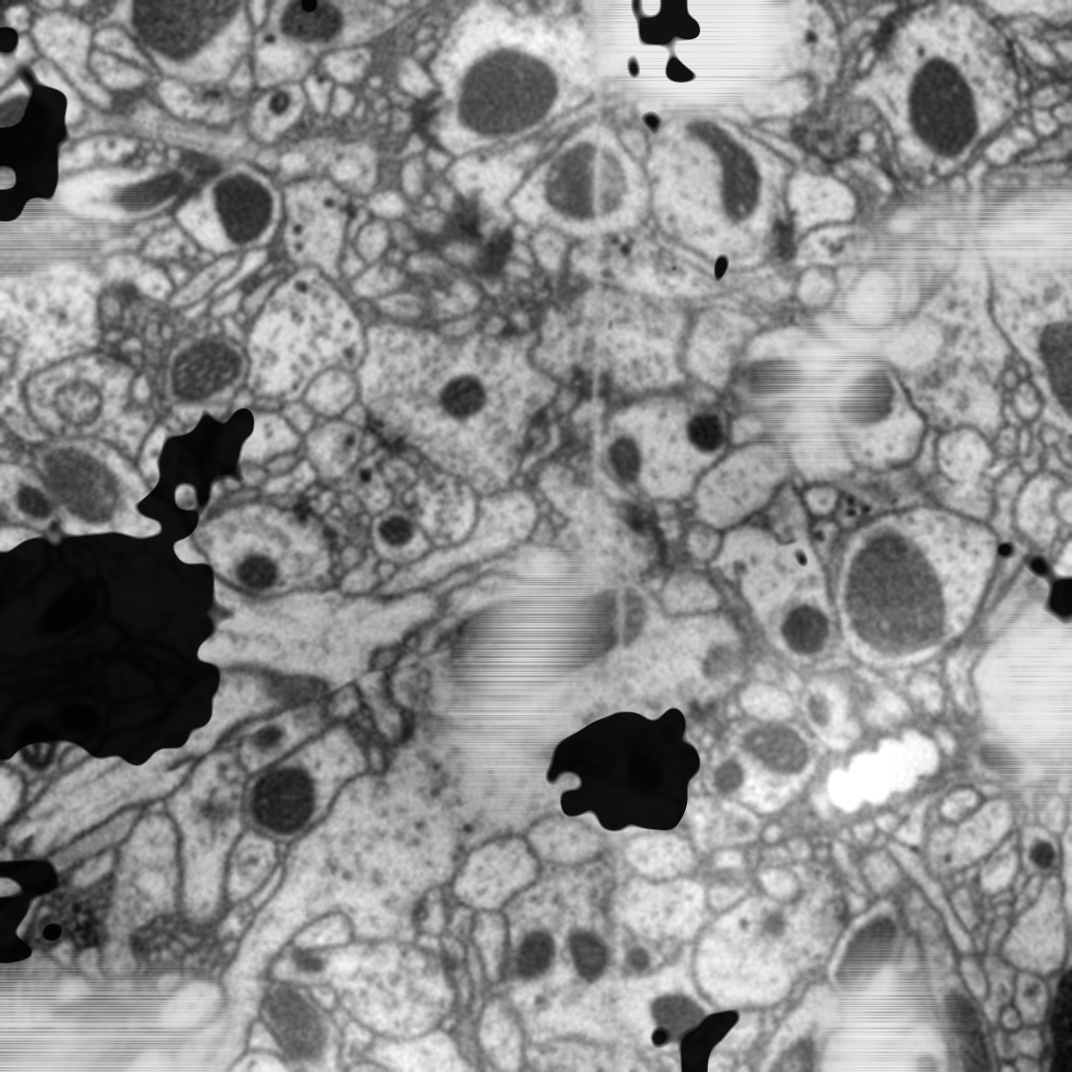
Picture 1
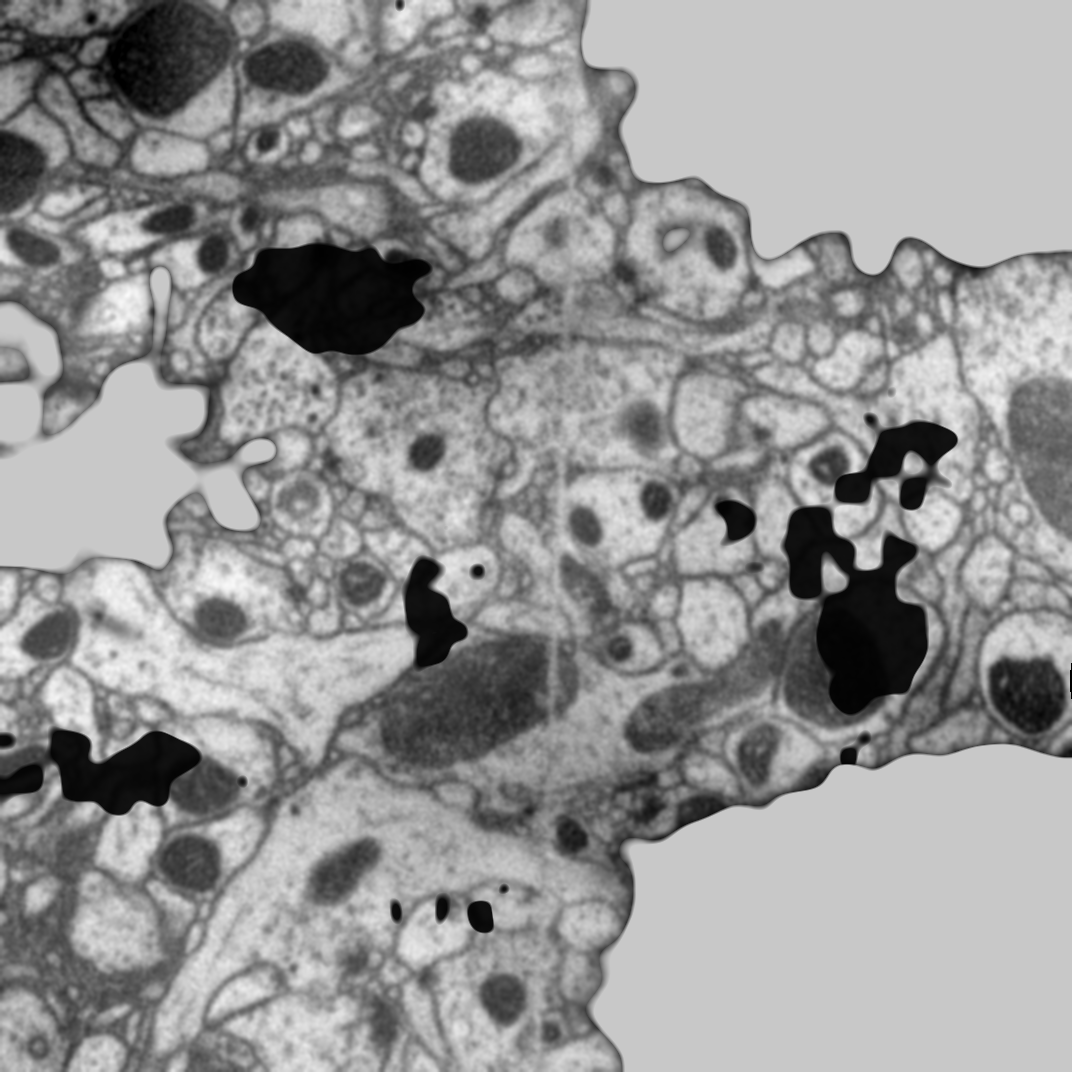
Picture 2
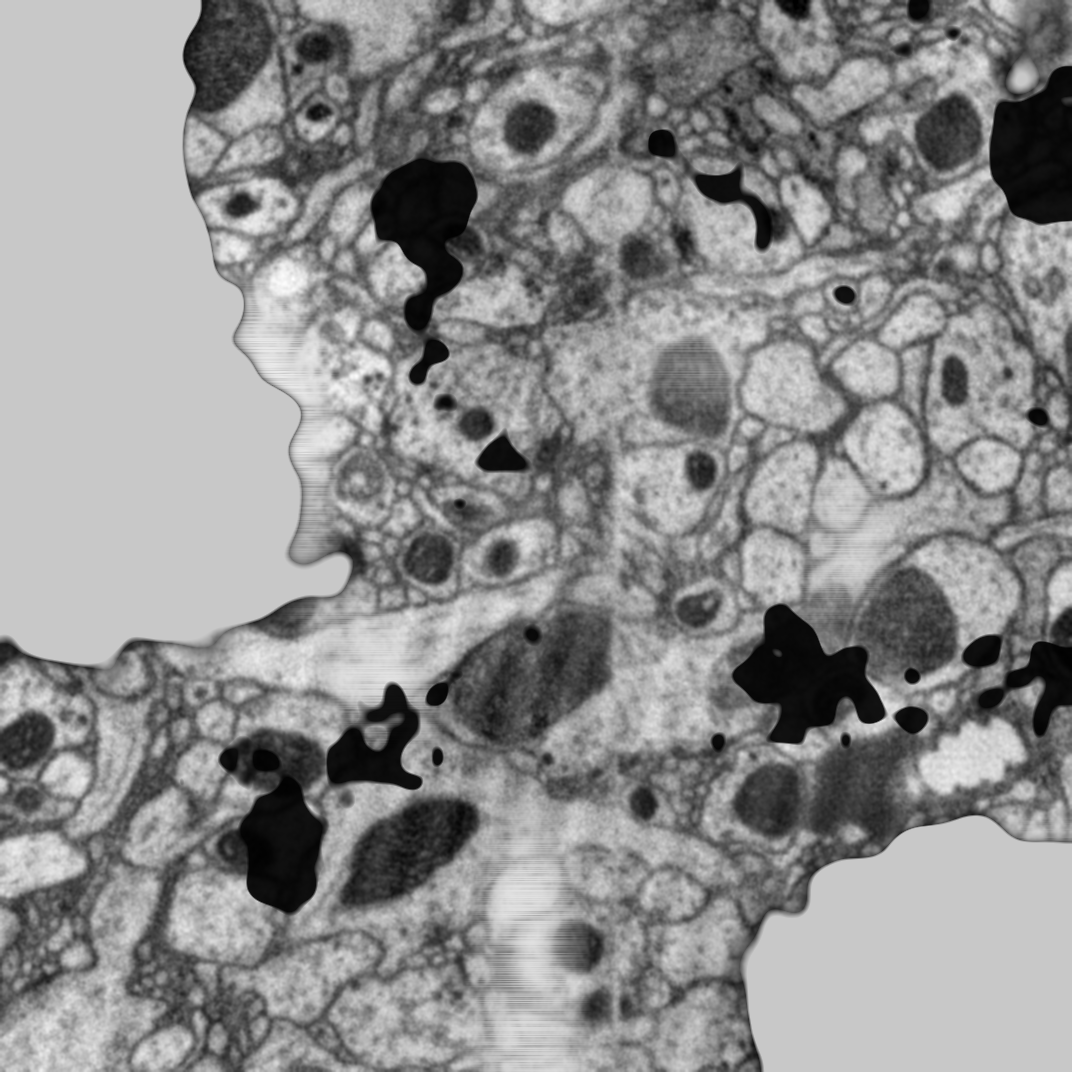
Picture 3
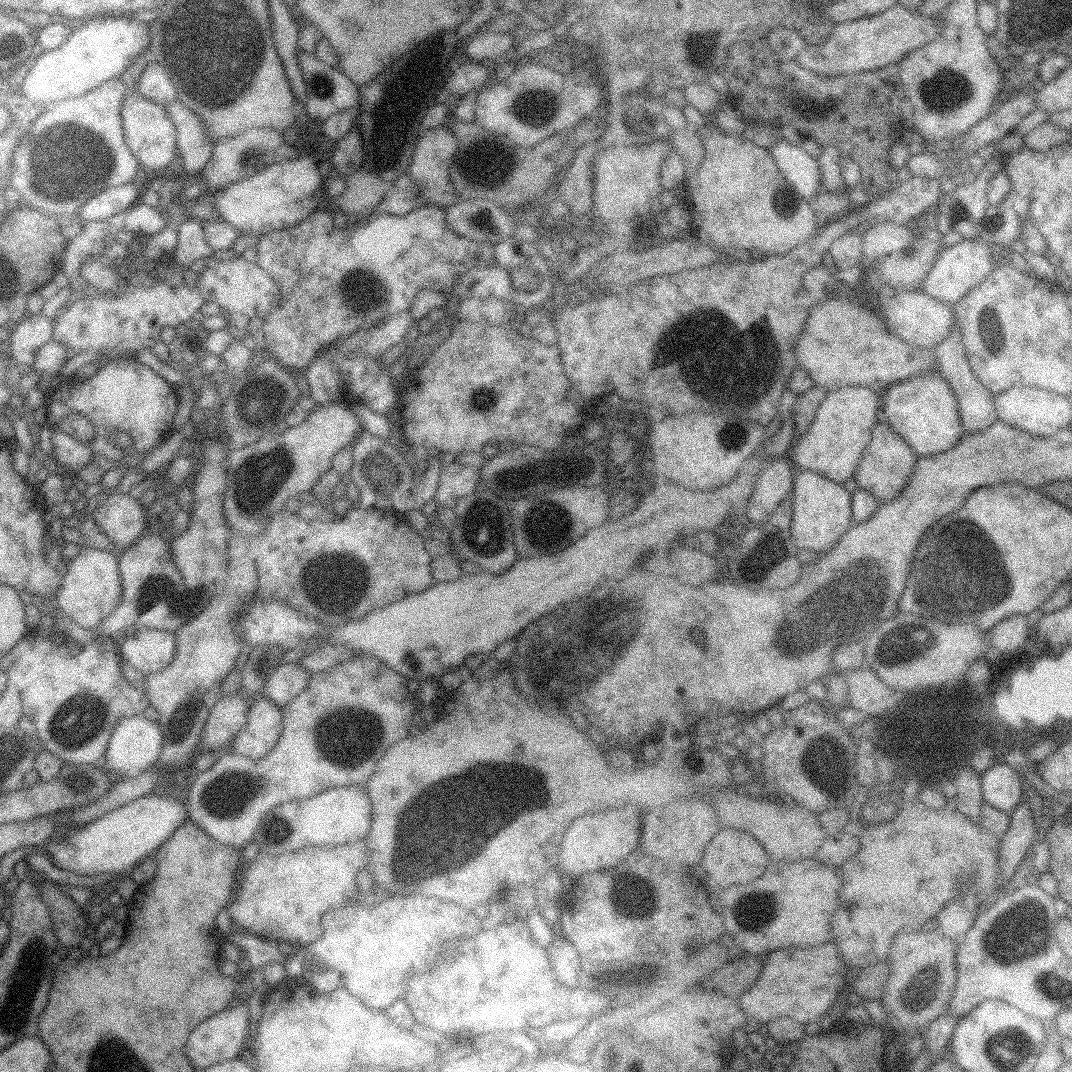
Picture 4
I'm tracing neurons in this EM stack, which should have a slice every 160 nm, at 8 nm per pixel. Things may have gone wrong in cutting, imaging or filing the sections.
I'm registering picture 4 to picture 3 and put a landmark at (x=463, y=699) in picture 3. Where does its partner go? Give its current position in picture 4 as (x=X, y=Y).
(x=513, y=664)

